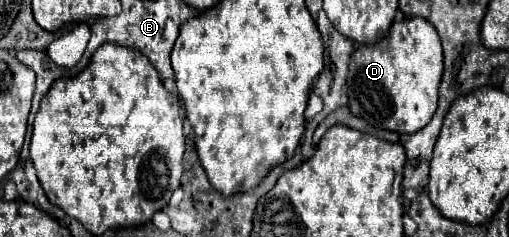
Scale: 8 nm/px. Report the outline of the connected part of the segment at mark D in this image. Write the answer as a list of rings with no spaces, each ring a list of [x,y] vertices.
[[[403,16],[393,22],[385,42],[359,44],[349,60],[347,76],[347,96],[349,108],[355,116],[367,120],[371,126],[393,130],[399,134],[413,134],[429,124],[437,110],[437,88],[443,74],[443,48],[435,26],[431,26],[423,16]]]

